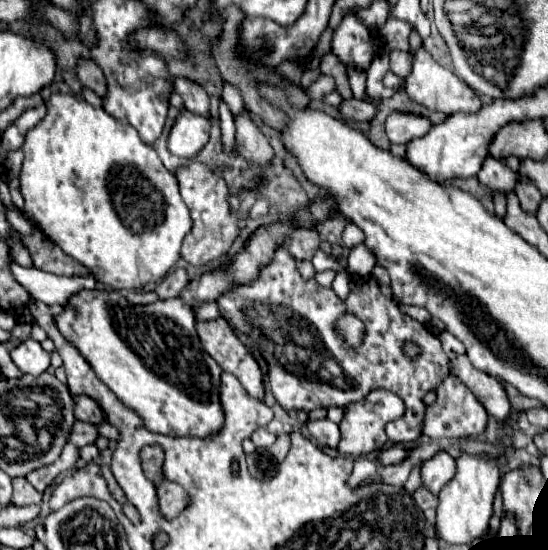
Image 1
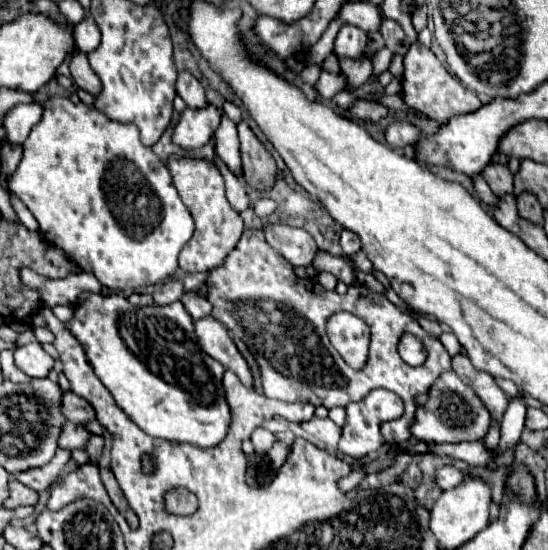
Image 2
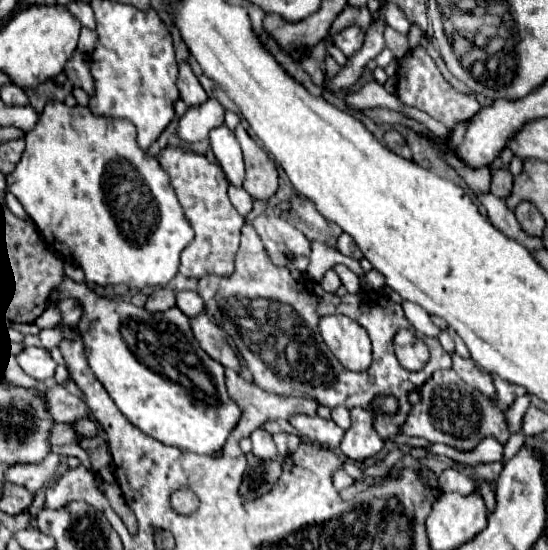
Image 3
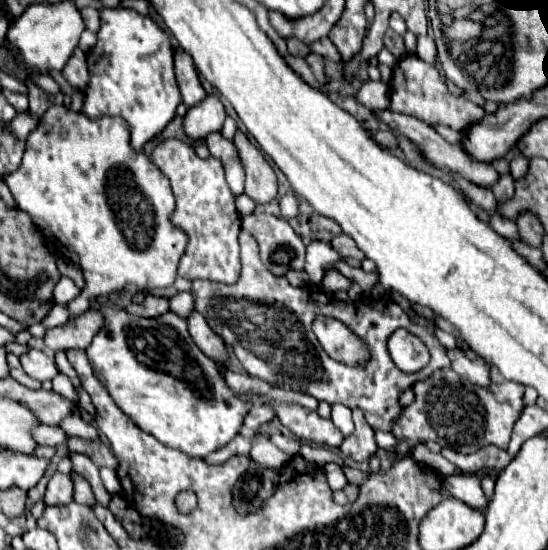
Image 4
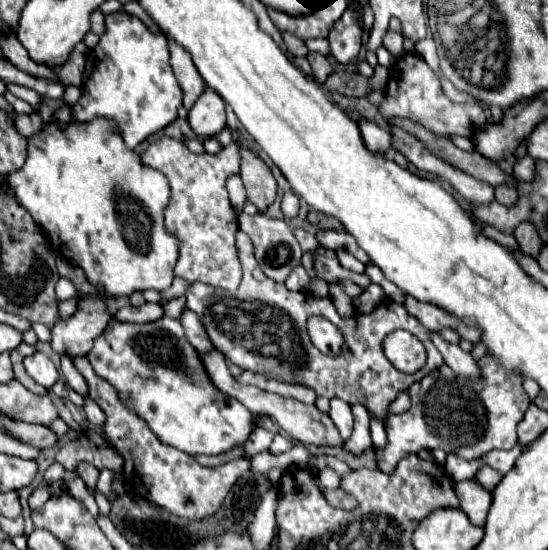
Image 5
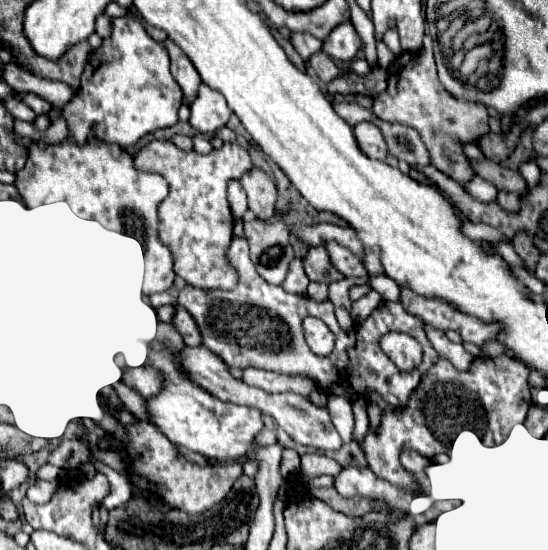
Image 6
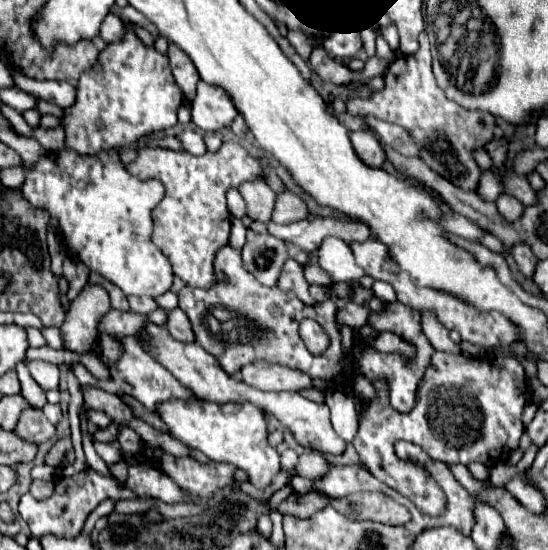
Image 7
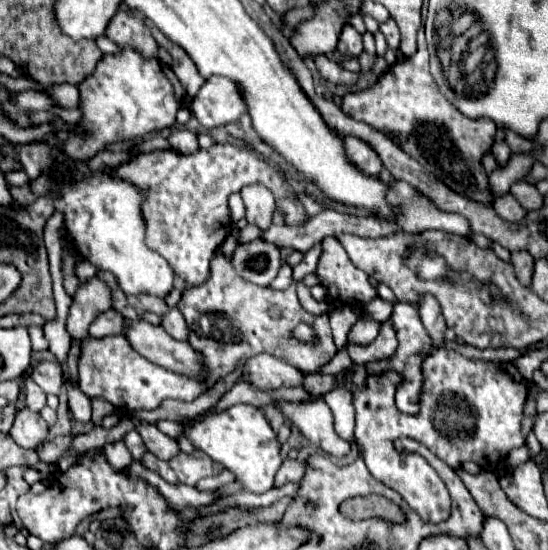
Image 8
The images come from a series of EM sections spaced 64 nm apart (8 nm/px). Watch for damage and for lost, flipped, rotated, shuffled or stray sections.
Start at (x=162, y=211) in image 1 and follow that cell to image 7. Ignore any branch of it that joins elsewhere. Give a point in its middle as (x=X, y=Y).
(x=106, y=215)

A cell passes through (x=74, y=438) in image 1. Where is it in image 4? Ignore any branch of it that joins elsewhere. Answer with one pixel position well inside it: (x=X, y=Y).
(x=47, y=435)

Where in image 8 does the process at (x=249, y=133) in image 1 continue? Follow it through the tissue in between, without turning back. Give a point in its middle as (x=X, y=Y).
(x=260, y=203)

